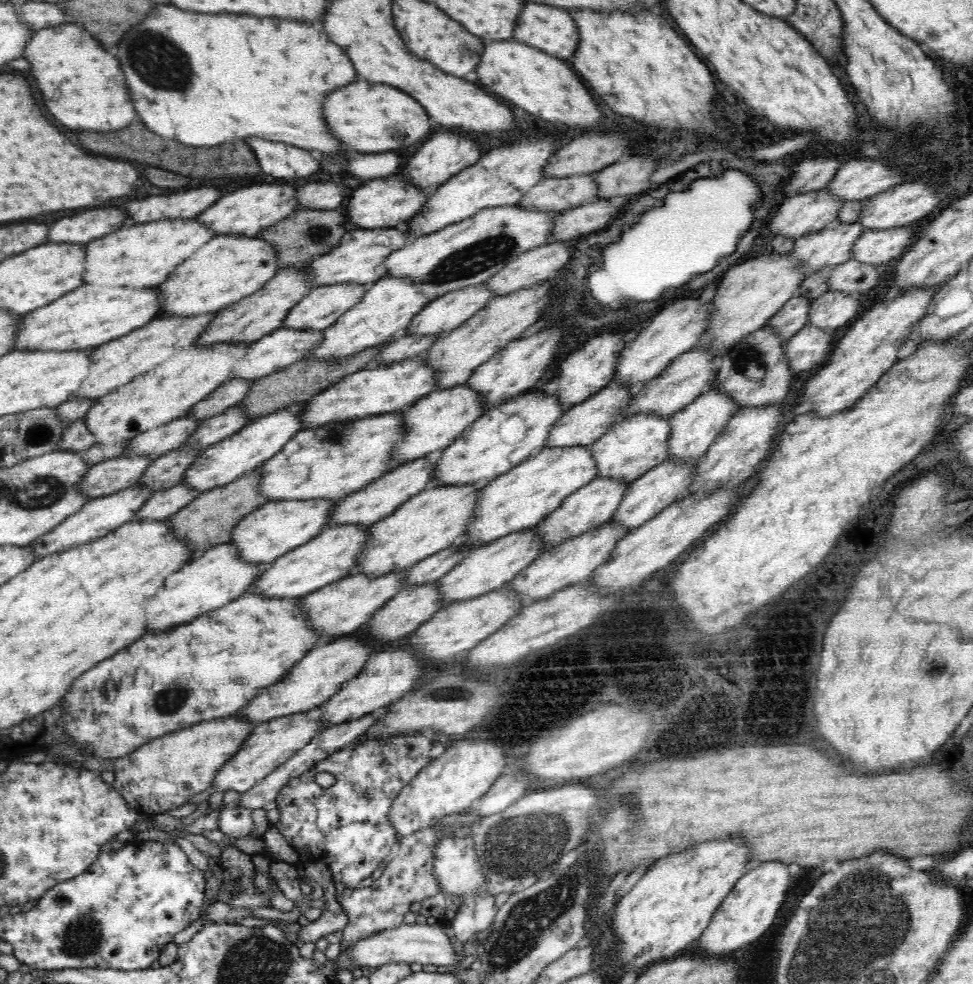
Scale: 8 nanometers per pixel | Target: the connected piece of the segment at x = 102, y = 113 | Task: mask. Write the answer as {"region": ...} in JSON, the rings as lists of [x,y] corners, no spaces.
{"region":[[[66,22],[34,33],[28,58],[34,68],[32,74],[42,90],[46,108],[64,126],[108,132],[128,128],[140,118],[120,60],[108,50],[92,30],[76,22]]]}

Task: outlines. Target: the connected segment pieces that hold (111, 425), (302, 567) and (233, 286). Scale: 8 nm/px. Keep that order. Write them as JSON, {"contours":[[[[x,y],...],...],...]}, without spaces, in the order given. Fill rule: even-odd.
{"contours":[[[[196,339],[192,346],[168,356],[168,360],[156,368],[94,400],[82,419],[84,429],[90,433],[91,444],[108,446],[126,443],[185,416],[196,402],[210,396],[225,382],[230,366],[244,356],[248,346],[222,344],[213,346],[213,349],[203,349],[196,344]]],[[[338,525],[322,529],[302,546],[297,546],[294,550],[279,556],[250,582],[246,592],[254,597],[262,597],[262,600],[280,601],[298,600],[316,592],[323,586],[333,583],[334,578],[346,574],[346,570],[354,562],[355,551],[358,550],[365,532],[366,530],[355,528],[354,525]]],[[[258,236],[218,237],[178,263],[164,284],[158,286],[158,319],[214,315],[227,306],[262,289],[278,273],[274,249]]]]}

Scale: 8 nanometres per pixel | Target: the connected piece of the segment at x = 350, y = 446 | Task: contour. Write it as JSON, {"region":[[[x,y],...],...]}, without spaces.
{"region":[[[399,413],[365,418],[352,425],[330,425],[315,432],[298,430],[272,458],[258,468],[258,496],[264,502],[332,501],[346,498],[386,473],[387,451],[398,440]]]}

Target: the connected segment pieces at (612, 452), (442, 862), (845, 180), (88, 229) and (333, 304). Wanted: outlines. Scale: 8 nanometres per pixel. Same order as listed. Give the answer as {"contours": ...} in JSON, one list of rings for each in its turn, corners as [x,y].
{"contours":[[[[644,414],[628,417],[626,422],[613,426],[589,447],[590,458],[594,461],[594,479],[629,485],[662,464],[666,461],[668,428],[668,419]]],[[[470,837],[442,839],[436,849],[437,875],[444,890],[454,894],[470,894],[482,883]]],[[[868,159],[842,162],[823,192],[838,204],[866,202],[903,182],[903,176],[882,162]]],[[[122,208],[88,210],[76,214],[72,220],[64,218],[54,222],[54,226],[48,232],[48,242],[66,242],[66,244],[84,246],[90,240],[118,232],[118,226],[122,222],[124,222]]],[[[362,285],[326,286],[310,289],[290,307],[282,328],[298,331],[323,331],[362,298]]]]}

